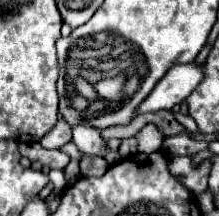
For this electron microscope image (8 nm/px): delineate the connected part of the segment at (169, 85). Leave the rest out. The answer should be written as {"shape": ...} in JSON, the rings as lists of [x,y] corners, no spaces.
{"shape":[[[189,63],[189,65],[175,65],[167,75],[155,85],[151,95],[137,107],[135,113],[153,113],[159,109],[173,109],[185,101],[187,95],[201,83],[203,67]]]}

